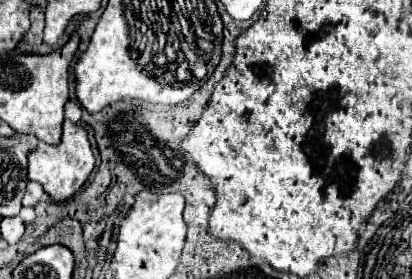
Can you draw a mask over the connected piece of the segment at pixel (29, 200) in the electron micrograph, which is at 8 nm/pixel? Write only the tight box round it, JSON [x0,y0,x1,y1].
[22,182,44,206]

